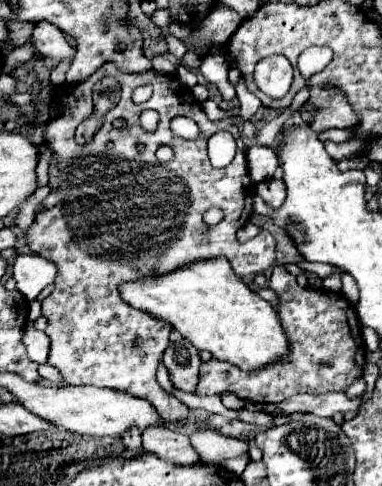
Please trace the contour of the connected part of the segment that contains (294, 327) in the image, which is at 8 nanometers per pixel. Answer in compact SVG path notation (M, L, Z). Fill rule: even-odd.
M283 266L273 268L271 284L267 286L277 294L279 302L273 308L285 330L291 356L251 372L241 372L229 362L211 358L201 364L197 394L233 392L241 400L253 404L279 404L297 392L319 396L331 390L347 390L347 386L363 376L365 344L361 338L361 324L353 304L341 292L333 294L323 288L301 288L295 276Z

